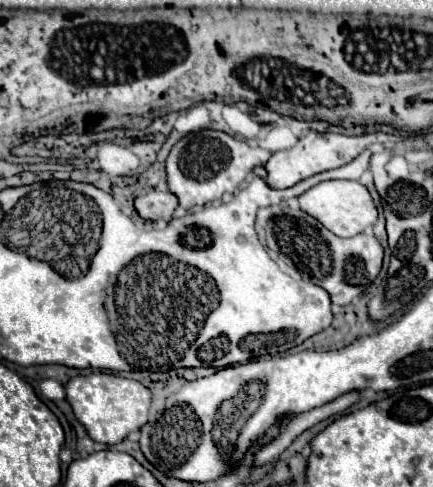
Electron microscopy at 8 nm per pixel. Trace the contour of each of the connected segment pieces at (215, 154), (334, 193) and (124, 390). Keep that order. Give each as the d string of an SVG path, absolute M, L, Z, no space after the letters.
M200 130L196 134L184 136L170 150L166 160L168 188L178 196L180 206L184 206L186 210L204 206L206 202L220 200L224 192L234 192L234 188L246 178L246 174L256 166L266 164L270 156L270 150L250 146L248 142L238 140L230 134L218 130Z
M326 180L326 182L320 182L314 188L300 194L298 204L306 214L314 216L330 232L334 232L336 236L342 236L342 238L356 236L356 234L368 230L378 220L378 212L376 212L376 206L372 202L370 192L360 182L354 182L354 180Z
M98 372L98 374L72 378L66 384L66 400L70 402L74 416L86 428L92 440L102 444L118 444L132 430L140 430L148 422L152 392L136 380Z

